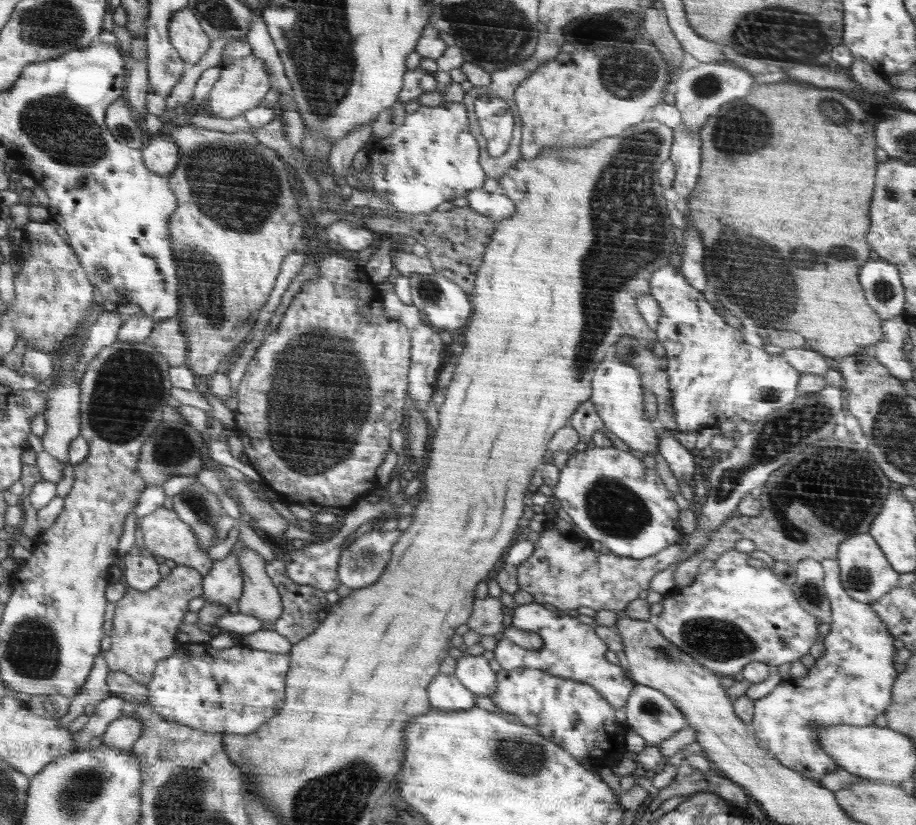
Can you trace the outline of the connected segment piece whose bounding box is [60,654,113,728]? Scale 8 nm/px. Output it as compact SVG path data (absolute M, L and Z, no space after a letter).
M99 654L96 657L96 666L92 671L92 676L82 688L82 694L74 698L74 705L72 705L69 714L60 718L64 727L70 728L72 720L76 720L82 714L86 715L86 708L90 704L97 705L112 696L113 693L108 682L108 677L112 671L105 655Z

